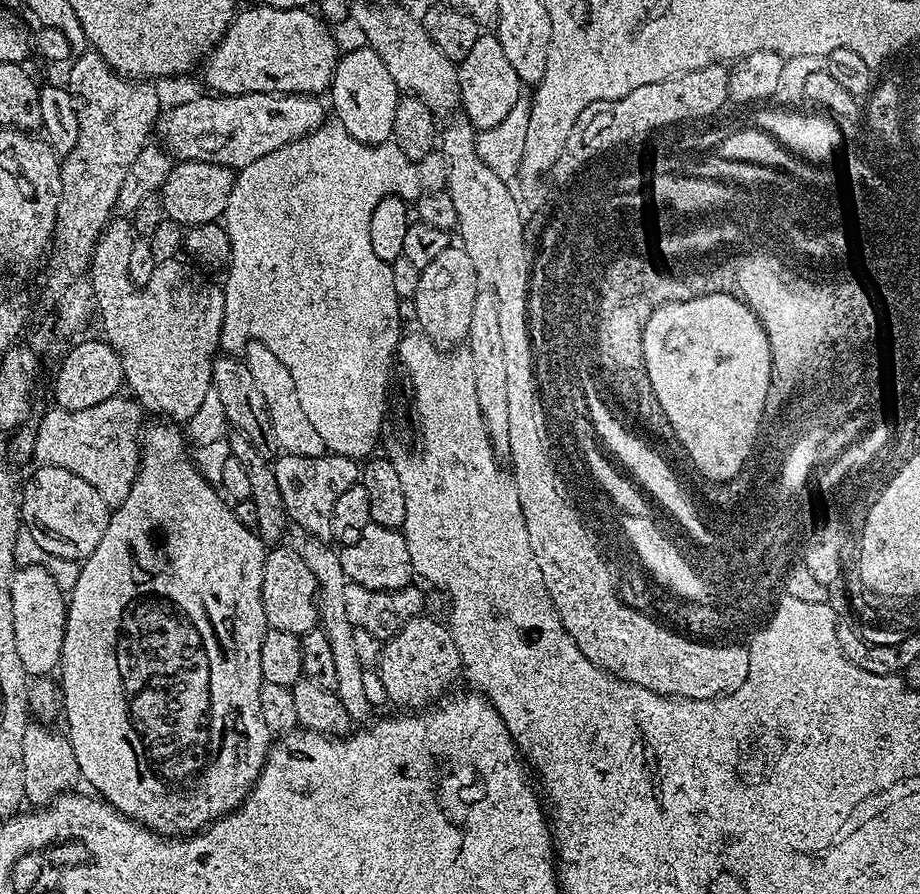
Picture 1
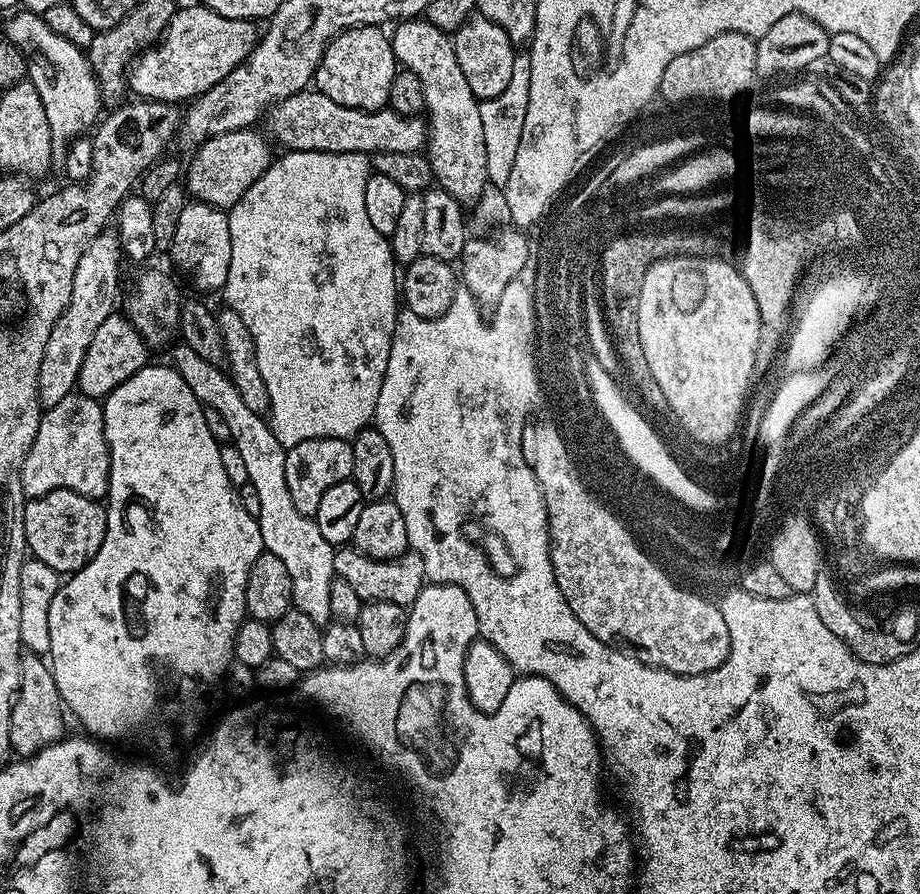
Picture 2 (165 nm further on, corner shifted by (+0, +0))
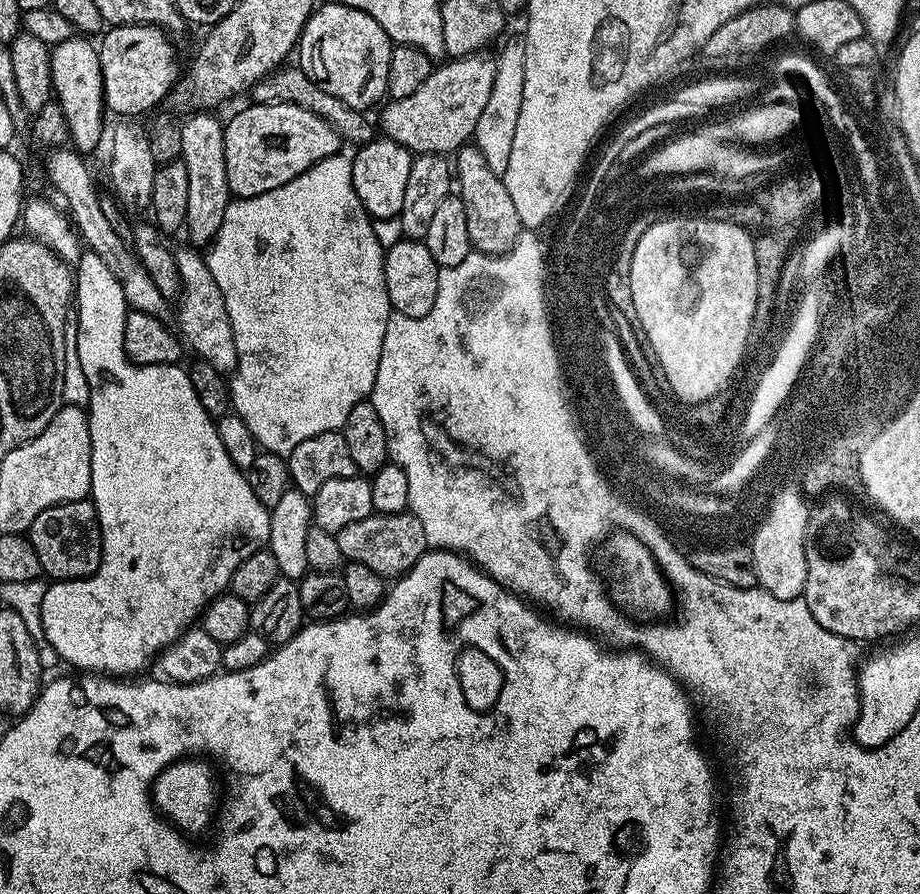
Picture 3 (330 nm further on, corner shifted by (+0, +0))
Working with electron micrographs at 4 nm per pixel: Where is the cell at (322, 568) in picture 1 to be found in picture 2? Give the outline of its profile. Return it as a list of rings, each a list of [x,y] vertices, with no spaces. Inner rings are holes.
[[[183,342],[177,343],[177,348],[172,352],[172,360],[171,363],[176,371],[182,374],[186,386],[190,386],[190,390],[194,390],[194,394],[200,399],[201,404],[219,410],[222,419],[226,421],[226,427],[229,428],[232,435],[230,443],[240,451],[246,465],[248,483],[252,484],[258,493],[258,514],[255,518],[260,523],[262,542],[267,552],[276,555],[281,562],[286,562],[286,571],[290,573],[293,605],[298,610],[302,610],[302,614],[310,614],[310,618],[314,618],[316,624],[321,626],[327,624],[329,620],[333,619],[330,610],[330,586],[333,580],[337,579],[334,570],[336,548],[330,542],[326,542],[326,538],[322,538],[315,519],[302,514],[302,510],[298,510],[298,506],[294,506],[294,501],[290,498],[290,489],[286,487],[286,450],[282,446],[282,442],[278,442],[271,423],[261,413],[250,410],[250,406],[246,406],[246,402],[242,402],[242,394],[238,394],[238,386],[234,386],[232,377],[221,365],[206,362],[201,355],[196,354],[190,346]]]

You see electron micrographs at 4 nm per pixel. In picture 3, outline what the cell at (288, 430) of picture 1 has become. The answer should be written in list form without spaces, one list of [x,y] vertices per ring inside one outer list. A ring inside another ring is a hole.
[[[195,247],[176,248],[175,257],[178,275],[181,278],[181,290],[178,297],[180,309],[176,312],[176,320],[180,323],[179,335],[189,349],[196,351],[199,359],[210,362],[214,370],[231,374],[236,370],[238,352],[234,346],[234,332],[230,330],[230,314],[226,314],[226,302],[222,298],[222,290],[218,290],[218,282],[214,282],[214,274],[210,274],[207,259],[200,256]]]

